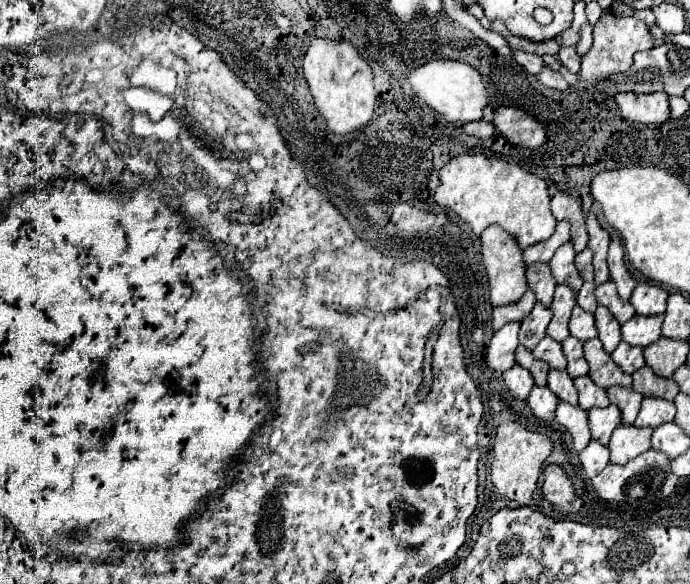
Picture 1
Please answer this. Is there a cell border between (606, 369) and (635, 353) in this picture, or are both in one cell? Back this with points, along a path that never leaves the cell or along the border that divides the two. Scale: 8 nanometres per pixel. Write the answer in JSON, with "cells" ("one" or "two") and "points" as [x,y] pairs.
{"cells":"two","points":[[611,354],[613,363],[615,363],[615,365],[618,365],[618,368],[621,369],[621,371],[624,371],[625,373],[632,375]]}

